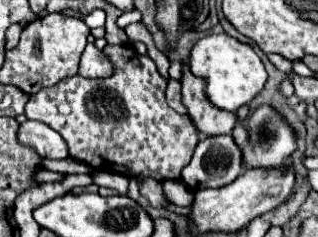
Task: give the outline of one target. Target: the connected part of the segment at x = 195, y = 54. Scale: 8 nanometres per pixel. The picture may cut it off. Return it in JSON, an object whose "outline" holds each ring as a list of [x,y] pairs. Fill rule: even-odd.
{"outline":[[[222,33],[222,35],[206,35],[202,37],[190,51],[190,71],[206,81],[206,97],[210,105],[222,111],[236,111],[242,105],[250,103],[264,87],[268,73],[254,53],[254,49],[238,39]]]}

